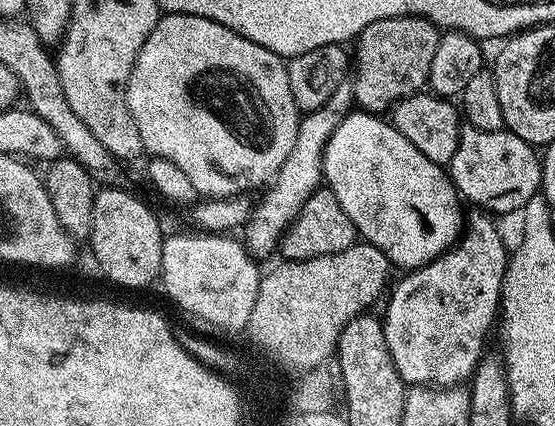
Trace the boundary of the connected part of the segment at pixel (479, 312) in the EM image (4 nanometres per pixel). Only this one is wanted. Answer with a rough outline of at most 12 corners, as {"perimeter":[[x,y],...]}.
{"perimeter":[[474,211],[404,273],[383,323],[409,386],[456,388],[503,303],[505,240]]}

